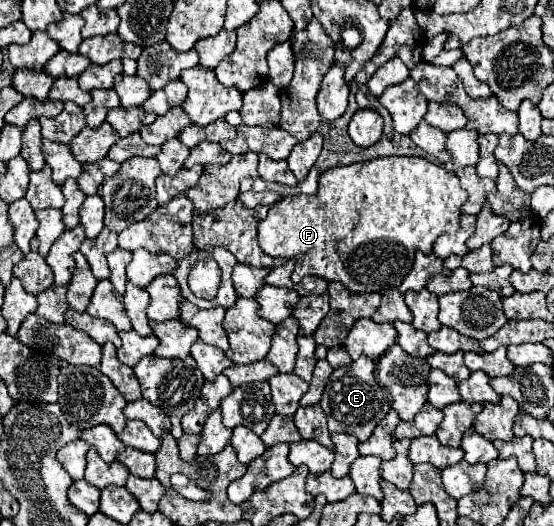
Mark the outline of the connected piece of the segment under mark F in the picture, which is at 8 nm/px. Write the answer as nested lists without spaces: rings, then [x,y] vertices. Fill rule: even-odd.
[[[379,157],[365,163],[333,167],[321,173],[317,195],[283,197],[269,209],[269,215],[257,225],[259,247],[271,257],[295,259],[291,281],[315,275],[325,281],[341,281],[351,293],[385,293],[387,289],[397,289],[409,275],[417,249],[431,253],[439,235],[459,229],[461,205],[465,201],[467,193],[459,187],[457,175],[427,159]]]

